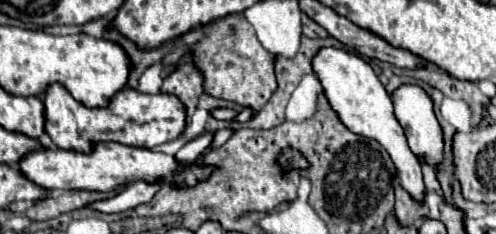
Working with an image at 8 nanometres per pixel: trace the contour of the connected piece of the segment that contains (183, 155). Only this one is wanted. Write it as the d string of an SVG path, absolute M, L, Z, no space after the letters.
M207 132L207 134L203 134L203 136L199 136L199 138L187 142L187 144L175 154L177 162L181 162L181 164L185 164L185 162L195 162L195 160L211 146L211 140L213 140L213 134Z

